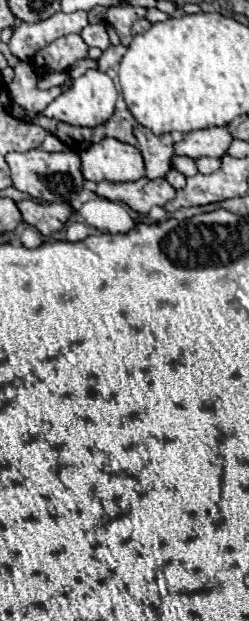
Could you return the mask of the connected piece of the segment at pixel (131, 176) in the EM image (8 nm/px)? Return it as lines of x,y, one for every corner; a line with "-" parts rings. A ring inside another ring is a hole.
104,138
80,156
82,174
92,182
134,182
144,176
144,160
140,150
132,144
122,144
116,138

